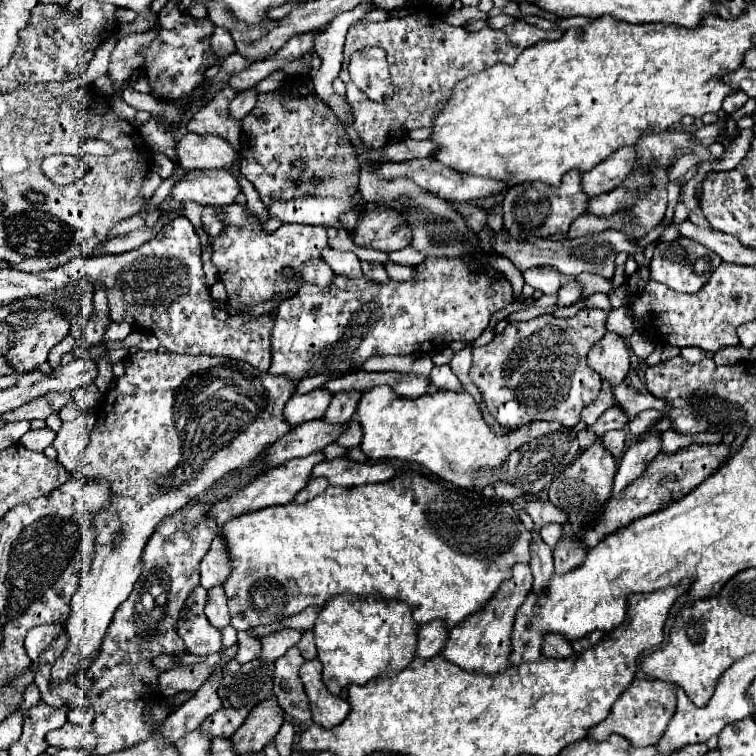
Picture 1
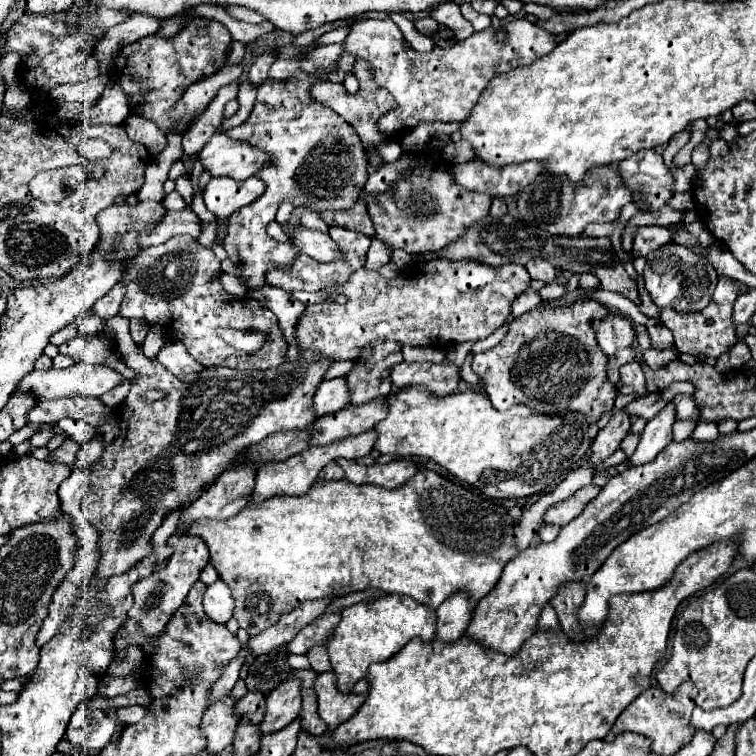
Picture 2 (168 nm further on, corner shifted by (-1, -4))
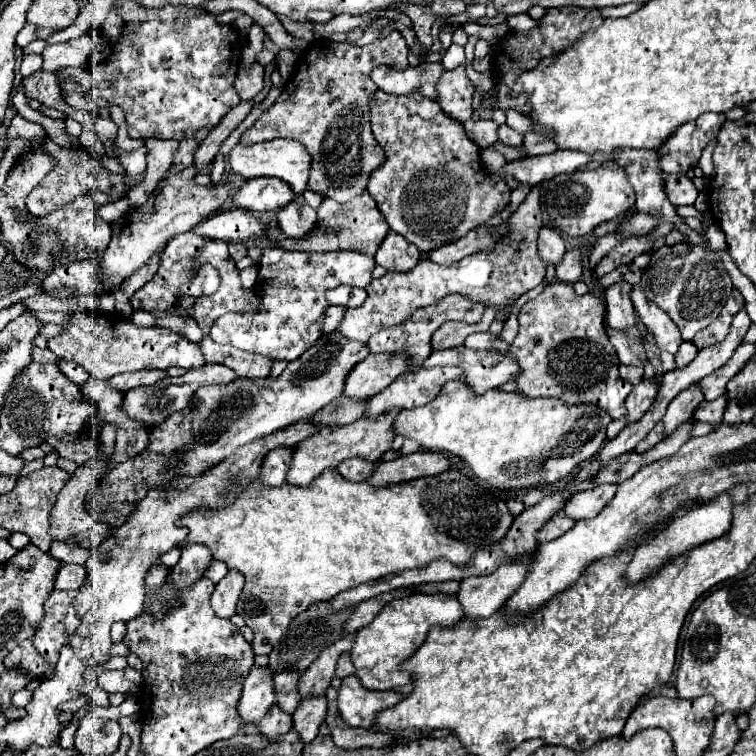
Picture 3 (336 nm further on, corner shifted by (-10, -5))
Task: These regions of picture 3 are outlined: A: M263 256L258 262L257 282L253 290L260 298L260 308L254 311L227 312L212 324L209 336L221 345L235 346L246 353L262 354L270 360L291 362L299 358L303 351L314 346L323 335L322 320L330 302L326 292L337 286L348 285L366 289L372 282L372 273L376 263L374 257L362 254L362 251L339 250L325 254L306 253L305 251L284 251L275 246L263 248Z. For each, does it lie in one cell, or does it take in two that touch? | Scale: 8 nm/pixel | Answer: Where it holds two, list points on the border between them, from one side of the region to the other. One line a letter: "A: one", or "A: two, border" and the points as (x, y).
A: one

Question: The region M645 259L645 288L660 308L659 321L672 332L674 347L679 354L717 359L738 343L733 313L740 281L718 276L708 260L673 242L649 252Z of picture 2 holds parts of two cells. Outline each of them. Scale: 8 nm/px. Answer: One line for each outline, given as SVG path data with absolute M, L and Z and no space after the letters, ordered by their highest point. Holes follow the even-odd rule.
M670 242L649 252L645 259L645 288L658 308L672 308L680 313L696 313L709 304L719 276L704 257L695 255L685 246Z
M719 276L710 302L696 313L680 313L672 308L660 308L662 324L673 334L674 347L680 353L705 355L706 358L720 358L723 353L738 343L739 338L733 321L734 303L739 296L740 281L733 277Z

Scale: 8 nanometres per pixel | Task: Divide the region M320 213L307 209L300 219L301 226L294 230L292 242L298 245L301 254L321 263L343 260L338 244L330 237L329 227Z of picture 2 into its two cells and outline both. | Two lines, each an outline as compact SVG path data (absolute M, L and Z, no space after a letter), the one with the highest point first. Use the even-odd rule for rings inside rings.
M307 209L302 214L302 217L300 219L300 224L303 227L306 227L307 229L313 230L313 231L321 231L324 233L329 233L329 227L326 225L325 221L321 219L320 213L317 213L313 210Z
M300 226L294 230L292 242L298 245L301 254L321 263L343 260L343 253L329 233L313 231Z

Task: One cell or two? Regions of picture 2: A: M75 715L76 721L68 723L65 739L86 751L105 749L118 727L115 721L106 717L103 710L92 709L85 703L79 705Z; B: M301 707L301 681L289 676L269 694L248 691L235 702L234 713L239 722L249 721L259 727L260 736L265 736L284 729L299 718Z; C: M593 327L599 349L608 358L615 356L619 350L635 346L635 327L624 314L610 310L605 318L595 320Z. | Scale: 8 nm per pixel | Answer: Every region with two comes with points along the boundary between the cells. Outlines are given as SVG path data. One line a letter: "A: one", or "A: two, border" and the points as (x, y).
A: one
B: two, border (267, 694), (263, 717), (258, 725)
C: one

